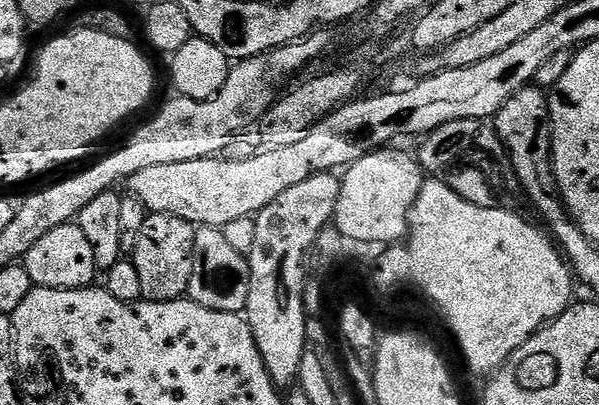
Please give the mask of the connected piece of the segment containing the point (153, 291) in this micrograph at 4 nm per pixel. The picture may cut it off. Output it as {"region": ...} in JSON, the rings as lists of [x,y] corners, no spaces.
{"region":[[[152,212],[133,249],[133,263],[141,274],[142,299],[147,302],[182,300],[188,295],[193,278],[196,225],[176,216]]]}

